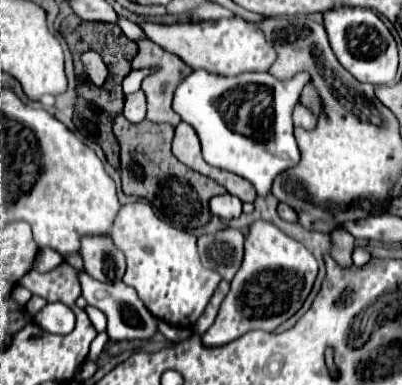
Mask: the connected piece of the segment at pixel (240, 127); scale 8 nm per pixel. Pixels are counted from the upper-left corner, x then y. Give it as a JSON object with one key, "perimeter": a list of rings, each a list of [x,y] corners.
{"perimeter":[[[192,71],[178,83],[172,107],[200,135],[202,155],[208,165],[244,177],[260,197],[266,197],[272,191],[274,179],[300,163],[292,127],[292,107],[298,103],[300,91],[308,81],[310,75],[306,71],[296,73],[288,81],[280,81],[270,73],[220,77]]]}

